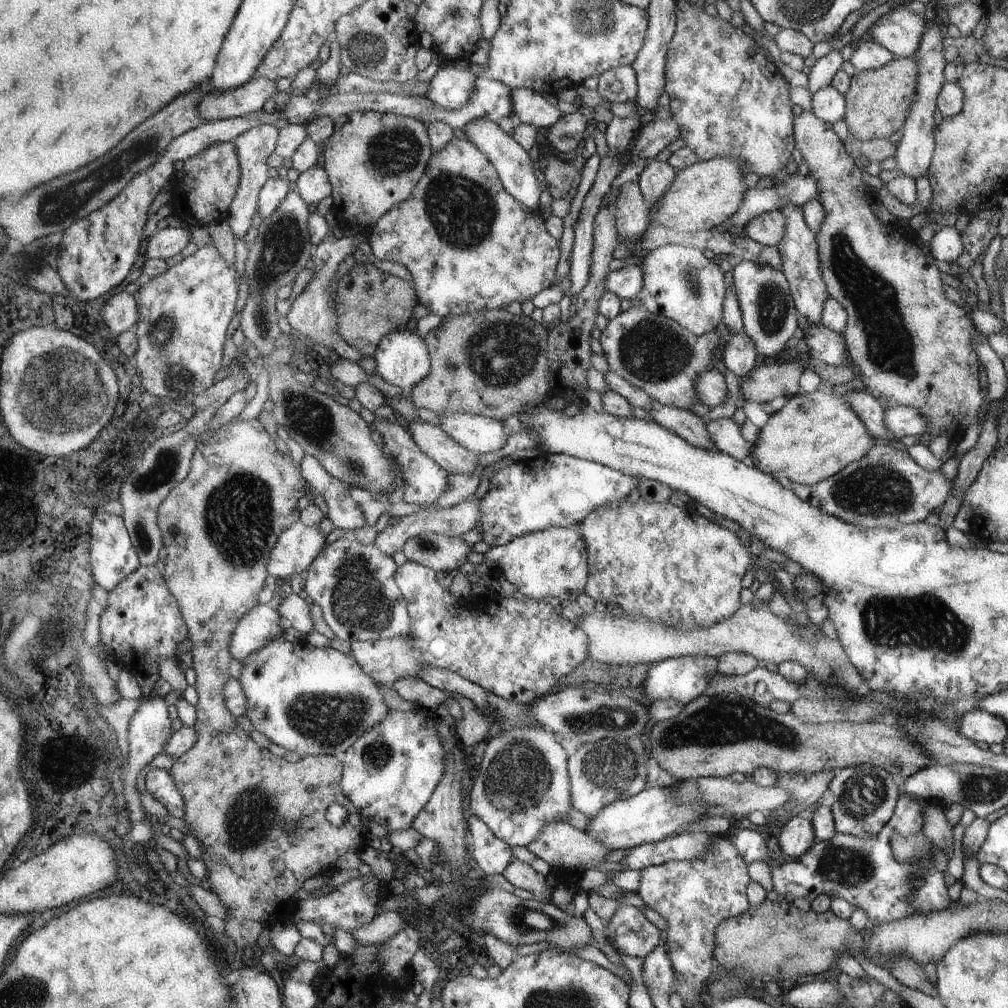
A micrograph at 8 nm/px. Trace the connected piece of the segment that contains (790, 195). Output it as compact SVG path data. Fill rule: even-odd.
M793 170L780 184L773 184L762 190L755 188L746 190L744 202L738 208L738 212L734 212L734 215L730 216L724 224L714 226L710 232L727 233L728 228L744 227L759 214L780 211L780 208L788 202L792 202L794 206L801 209L804 204L808 204L808 200L814 200L814 198L820 198L816 180L810 178L810 175L799 176L798 172Z

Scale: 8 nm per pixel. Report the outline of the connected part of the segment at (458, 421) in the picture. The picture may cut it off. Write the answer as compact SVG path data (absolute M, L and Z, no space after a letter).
M446 412L440 414L438 419L438 426L456 444L461 444L477 455L500 450L506 444L506 435L510 434L505 423L482 415Z

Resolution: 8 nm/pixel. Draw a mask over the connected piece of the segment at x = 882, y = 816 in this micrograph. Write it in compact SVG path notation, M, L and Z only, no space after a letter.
M856 764L834 771L834 778L828 788L834 796L830 807L837 833L852 834L870 838L886 827L894 815L898 798L901 795L899 782L886 769L870 764Z

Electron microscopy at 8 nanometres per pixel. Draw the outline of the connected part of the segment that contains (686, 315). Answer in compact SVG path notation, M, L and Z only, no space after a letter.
M666 244L646 253L644 261L639 264L644 274L644 288L638 294L642 306L654 314L659 314L677 321L682 328L687 328L696 336L704 336L708 332L716 332L716 324L722 322L724 316L724 292L727 291L729 284L724 284L722 270L712 262L712 259L706 258L703 252L698 248L688 246L678 246L678 244Z

